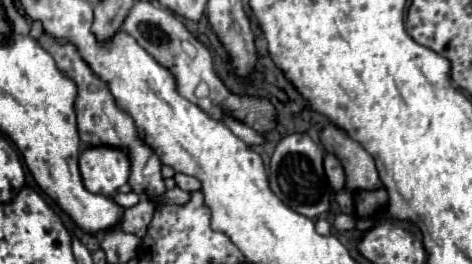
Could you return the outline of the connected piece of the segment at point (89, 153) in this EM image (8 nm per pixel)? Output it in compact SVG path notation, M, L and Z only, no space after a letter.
M84 148L80 154L80 174L90 192L112 196L128 182L130 158L122 148Z

